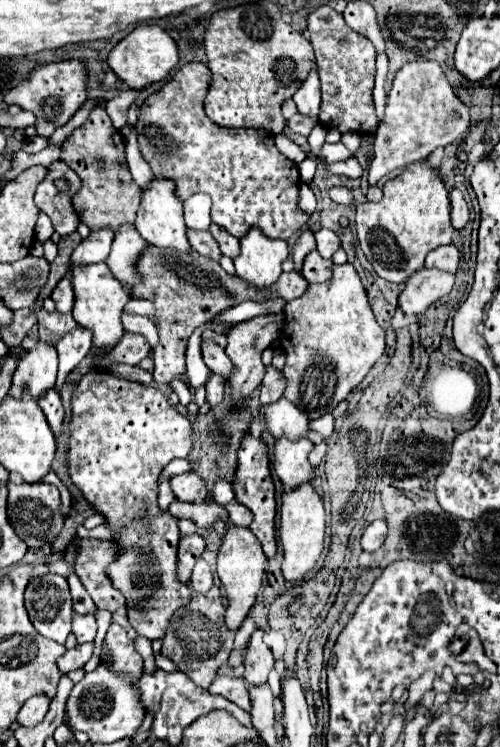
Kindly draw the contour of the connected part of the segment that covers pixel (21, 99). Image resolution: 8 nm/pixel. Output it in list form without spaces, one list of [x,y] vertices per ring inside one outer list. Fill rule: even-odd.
[[[62,61],[48,63],[36,69],[28,81],[16,85],[4,101],[8,105],[18,105],[36,115],[36,133],[42,137],[50,137],[56,127],[62,127],[86,101],[86,73],[80,61]]]

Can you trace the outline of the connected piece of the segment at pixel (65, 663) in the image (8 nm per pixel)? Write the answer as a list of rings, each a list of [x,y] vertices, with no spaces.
[[[82,643],[82,645],[76,645],[74,649],[66,651],[62,657],[56,659],[56,665],[62,673],[70,673],[74,669],[82,669],[90,657],[92,657],[92,649],[94,649],[94,643]]]

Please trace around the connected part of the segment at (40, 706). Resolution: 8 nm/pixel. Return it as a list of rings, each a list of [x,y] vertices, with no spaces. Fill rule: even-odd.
[[[40,695],[30,697],[30,699],[22,705],[16,721],[18,721],[22,727],[36,727],[36,725],[44,719],[44,715],[46,715],[46,711],[48,711],[48,705],[50,705],[48,697],[40,697]]]

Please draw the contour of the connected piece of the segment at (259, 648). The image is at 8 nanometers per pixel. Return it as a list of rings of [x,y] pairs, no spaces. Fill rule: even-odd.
[[[258,629],[254,631],[248,647],[246,647],[246,655],[244,655],[244,679],[248,685],[264,685],[268,679],[268,673],[274,667],[274,657],[270,647],[262,641],[264,631]]]

